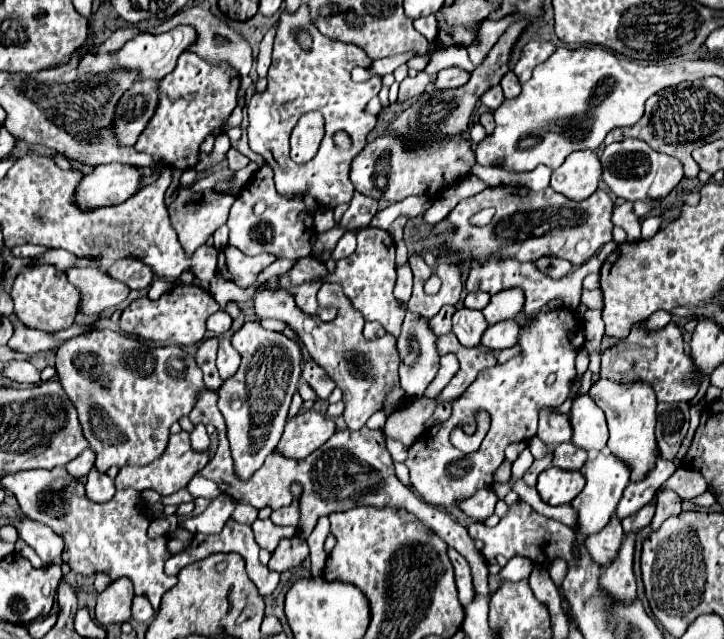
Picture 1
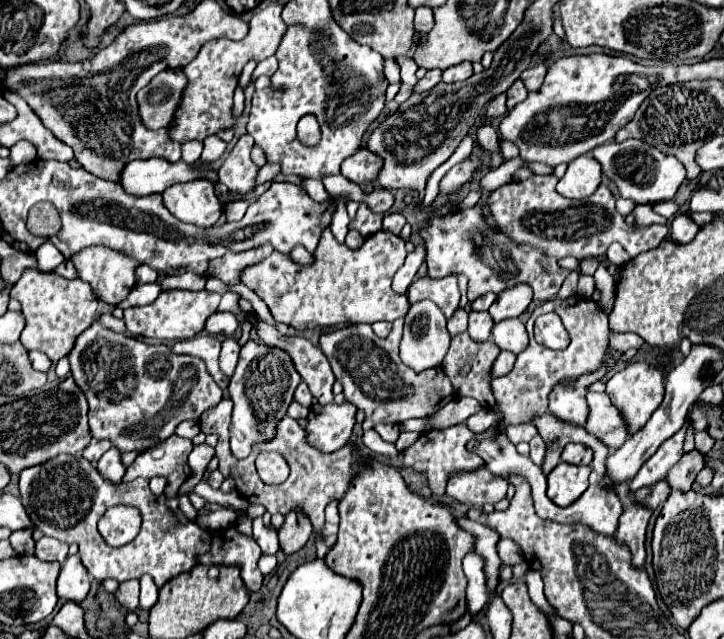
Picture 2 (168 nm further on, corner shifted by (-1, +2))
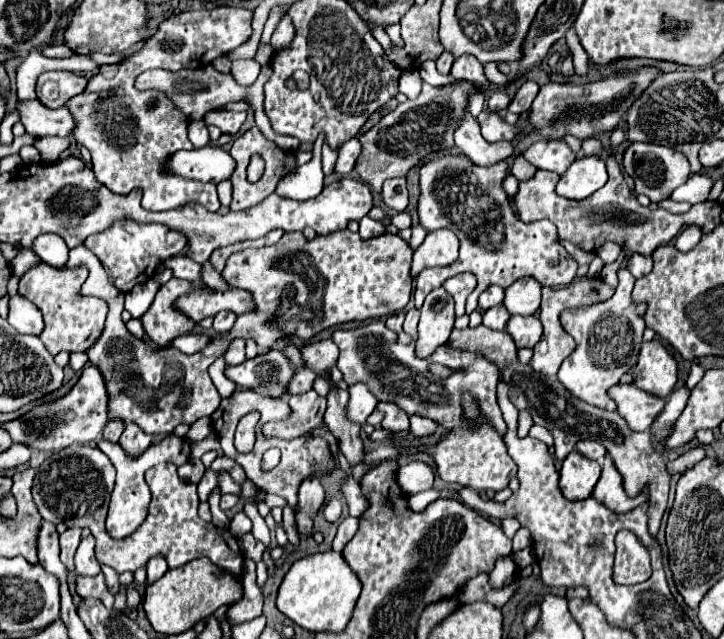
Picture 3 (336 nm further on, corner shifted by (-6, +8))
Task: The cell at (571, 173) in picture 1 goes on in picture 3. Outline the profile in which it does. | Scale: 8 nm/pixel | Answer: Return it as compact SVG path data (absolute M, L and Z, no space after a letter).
M602 157L576 159L560 177L556 193L566 199L586 199L606 183L606 163Z

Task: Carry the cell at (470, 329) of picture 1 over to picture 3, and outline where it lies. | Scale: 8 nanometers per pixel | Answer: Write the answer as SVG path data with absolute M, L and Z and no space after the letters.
M502 305L490 307L488 311L482 313L482 325L490 327L490 329L496 329L496 331L502 331L506 327L508 319L510 319L510 313Z

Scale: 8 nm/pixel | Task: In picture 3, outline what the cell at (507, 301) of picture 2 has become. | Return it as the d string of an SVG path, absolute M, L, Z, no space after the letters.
M518 279L506 289L502 305L510 315L534 315L540 307L540 291L542 285L536 279Z

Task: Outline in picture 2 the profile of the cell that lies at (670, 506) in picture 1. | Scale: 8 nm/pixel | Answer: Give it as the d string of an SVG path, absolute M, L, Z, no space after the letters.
M691 451L679 459L679 463L667 473L667 479L673 489L691 489L697 473L705 467L705 455L699 451Z

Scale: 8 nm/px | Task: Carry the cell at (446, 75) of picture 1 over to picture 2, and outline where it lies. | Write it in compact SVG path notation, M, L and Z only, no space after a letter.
M463 61L459 65L453 65L449 69L443 71L443 81L445 83L455 83L455 81L465 81L473 75L473 67L471 67L471 61Z

